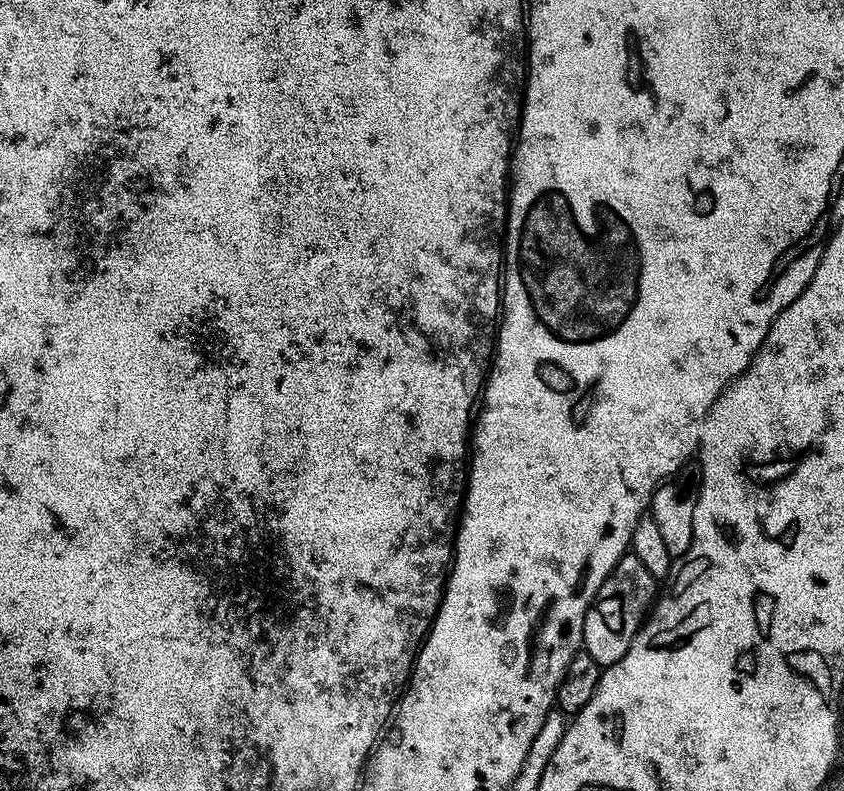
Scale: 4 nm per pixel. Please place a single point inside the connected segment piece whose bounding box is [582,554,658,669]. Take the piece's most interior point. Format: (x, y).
(617, 613)

